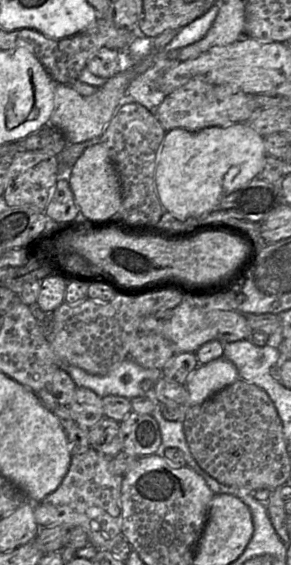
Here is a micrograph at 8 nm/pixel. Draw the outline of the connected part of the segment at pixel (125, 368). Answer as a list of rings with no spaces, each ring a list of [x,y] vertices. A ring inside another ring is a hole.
[[[131,358],[114,364],[103,376],[90,374],[79,367],[62,362],[60,368],[67,372],[77,387],[91,389],[100,398],[108,395],[121,396],[129,400],[138,396],[153,397],[153,388],[143,392],[140,383],[145,379],[156,383],[163,377],[162,370],[144,368]]]

